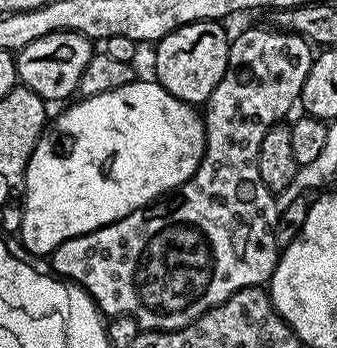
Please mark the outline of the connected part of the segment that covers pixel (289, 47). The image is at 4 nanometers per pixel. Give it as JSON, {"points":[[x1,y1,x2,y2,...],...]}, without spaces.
{"points":[[250,27,247,31,240,32,238,36,236,34,233,36,224,77,220,81,220,85,216,85,216,89,212,89,210,98,204,104,206,148,204,149,204,157,193,177,173,192,165,202,155,201,149,207,141,207,128,213,128,217,117,219,115,223,97,227,86,235,77,235,75,238,64,241,49,256,48,262,54,266,53,272,81,287,93,299,95,307,103,316,130,315,138,322,142,331,178,331,181,327,186,327,189,323,197,321,206,311,228,301,238,290,269,284,280,254,280,248,274,236,274,226,277,225,279,213,274,204,275,192,269,191,264,185,264,181,260,181,258,150,260,149,260,141,264,141,264,133,268,133,268,129,274,124,283,122,287,118,285,115,293,107,296,107,296,104,301,100,304,77,308,77,308,69,314,63,315,52,312,50,310,40,303,35,293,35,291,31,279,31,267,27]]}

